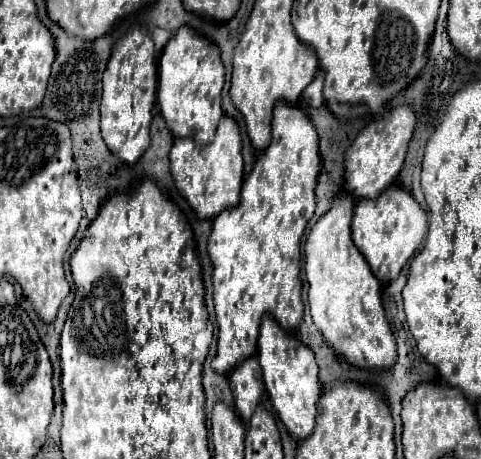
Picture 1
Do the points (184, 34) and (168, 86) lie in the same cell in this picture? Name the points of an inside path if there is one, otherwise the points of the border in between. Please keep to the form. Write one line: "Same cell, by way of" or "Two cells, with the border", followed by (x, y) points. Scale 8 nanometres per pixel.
Same cell, by way of (168, 57)

